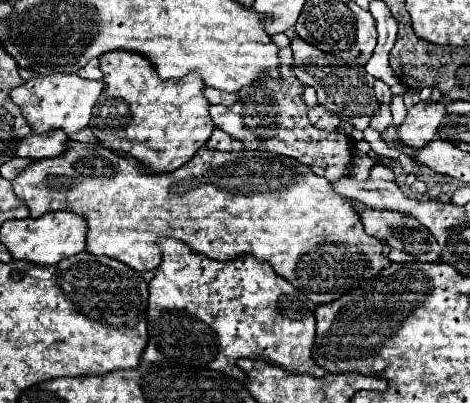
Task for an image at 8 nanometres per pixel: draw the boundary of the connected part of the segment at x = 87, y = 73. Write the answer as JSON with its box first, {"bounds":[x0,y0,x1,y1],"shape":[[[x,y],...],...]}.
{"bounds":[78,59,102,79],"shape":[[[92,59],[92,63],[88,63],[86,67],[82,67],[78,71],[78,75],[84,77],[84,79],[102,79],[102,71],[98,67],[98,59]]]}

